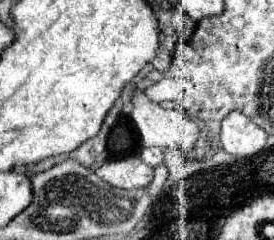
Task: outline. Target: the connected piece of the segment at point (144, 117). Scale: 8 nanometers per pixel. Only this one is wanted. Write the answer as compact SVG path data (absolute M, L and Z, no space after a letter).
M135 88L131 102L131 120L141 136L143 146L159 146L163 150L175 146L183 154L189 154L195 148L195 142L199 138L195 120L177 110L161 108L139 88Z

